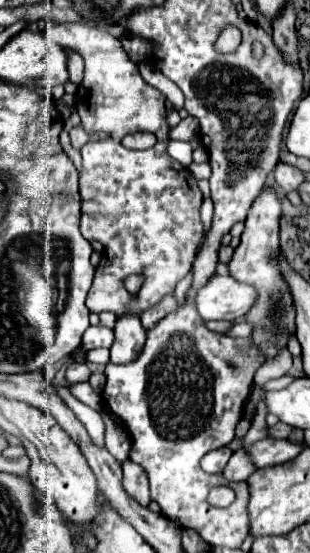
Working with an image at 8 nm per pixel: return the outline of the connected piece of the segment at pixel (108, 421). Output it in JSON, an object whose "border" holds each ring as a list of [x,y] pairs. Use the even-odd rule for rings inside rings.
{"border":[[[100,410],[104,424],[106,424],[106,438],[104,438],[104,446],[106,450],[122,464],[128,458],[128,450],[130,450],[130,438],[126,434],[126,430],[120,426],[120,422],[108,414],[106,410]]]}

